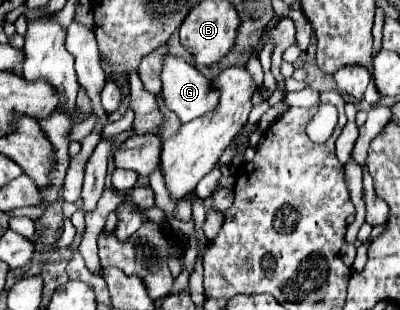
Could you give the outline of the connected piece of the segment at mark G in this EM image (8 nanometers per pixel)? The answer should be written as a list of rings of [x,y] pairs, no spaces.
[[[172,54],[164,60],[162,92],[166,106],[176,112],[182,122],[190,122],[218,108],[218,90],[214,90],[214,82],[192,64],[184,62],[184,58]]]

